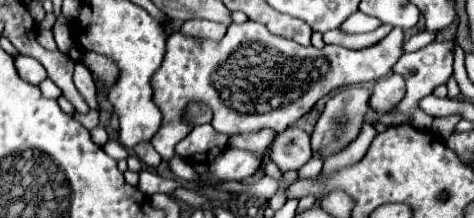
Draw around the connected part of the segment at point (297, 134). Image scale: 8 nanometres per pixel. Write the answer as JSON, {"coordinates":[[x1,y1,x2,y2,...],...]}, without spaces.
{"coordinates":[[297,126,277,132,269,146,269,158,279,166,279,170,301,168,311,158,309,134]]}

